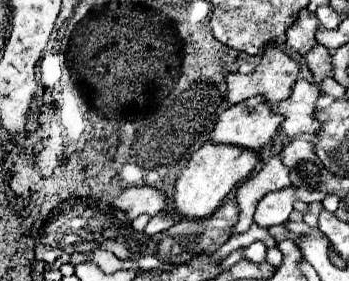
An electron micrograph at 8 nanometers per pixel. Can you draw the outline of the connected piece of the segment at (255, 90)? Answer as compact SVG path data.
M269 45L257 69L249 75L231 73L227 75L227 101L229 105L237 105L249 97L263 95L265 103L275 105L289 97L291 85L295 83L299 73L297 61L285 55L277 45Z

